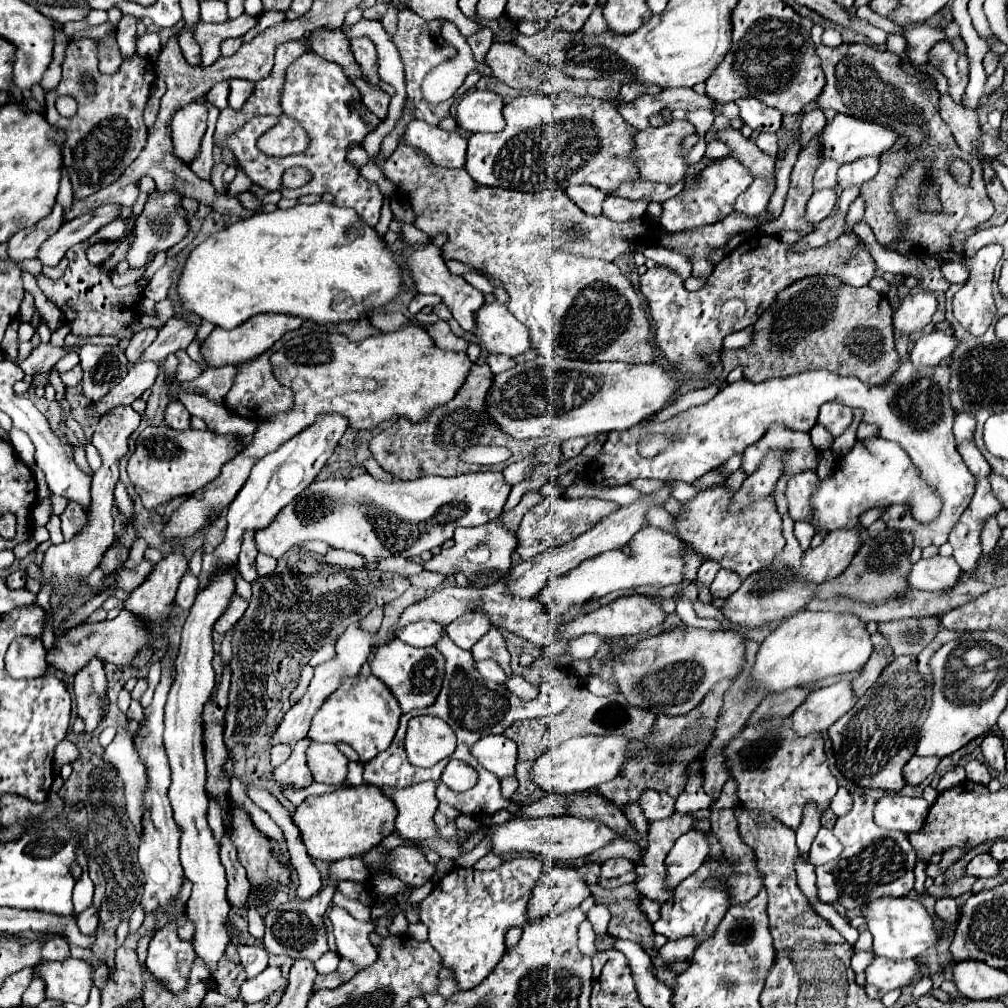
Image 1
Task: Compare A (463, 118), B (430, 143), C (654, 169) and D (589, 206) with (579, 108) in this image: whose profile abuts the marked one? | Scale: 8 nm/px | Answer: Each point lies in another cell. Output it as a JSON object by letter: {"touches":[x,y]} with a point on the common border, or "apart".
{"A":{"touches":[495,131]},"B":{"touches":[466,151]},"C":{"touches":[632,152]},"D":{"touches":[588,185]}}

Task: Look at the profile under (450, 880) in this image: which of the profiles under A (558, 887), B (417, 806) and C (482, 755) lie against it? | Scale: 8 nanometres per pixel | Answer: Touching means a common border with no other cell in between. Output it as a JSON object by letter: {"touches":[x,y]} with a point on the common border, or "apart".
{"A":{"touches":[530,896]},"B":"apart","C":"apart"}

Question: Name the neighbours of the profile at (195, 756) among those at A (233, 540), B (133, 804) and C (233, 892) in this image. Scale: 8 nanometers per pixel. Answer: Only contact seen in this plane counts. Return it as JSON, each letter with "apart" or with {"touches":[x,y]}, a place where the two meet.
{"A":{"touches":[209,579]},"B":"apart","C":{"touches":[225,878]}}

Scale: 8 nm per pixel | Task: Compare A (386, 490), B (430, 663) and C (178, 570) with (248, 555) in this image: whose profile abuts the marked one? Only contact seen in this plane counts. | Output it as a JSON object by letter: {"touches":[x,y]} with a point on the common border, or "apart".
{"A":{"touches":[254,542]},"B":"apart","C":"apart"}

